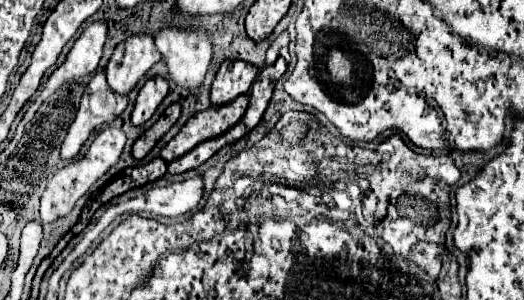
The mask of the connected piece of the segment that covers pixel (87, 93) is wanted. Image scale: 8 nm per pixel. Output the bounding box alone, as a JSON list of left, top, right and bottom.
[62,70,128,160]

